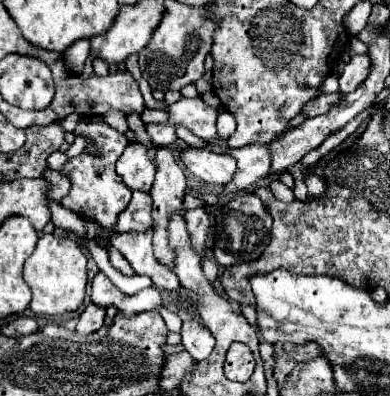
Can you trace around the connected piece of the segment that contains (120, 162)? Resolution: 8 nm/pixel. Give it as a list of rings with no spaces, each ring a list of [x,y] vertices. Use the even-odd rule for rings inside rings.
[[[130,142],[117,160],[116,171],[125,180],[131,191],[150,193],[155,178],[155,168],[149,158],[149,148],[137,142]]]

